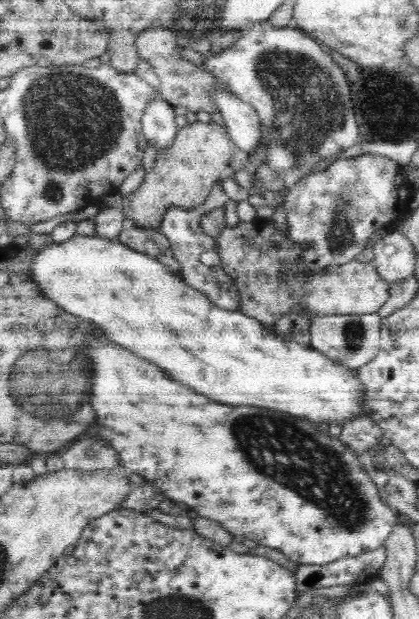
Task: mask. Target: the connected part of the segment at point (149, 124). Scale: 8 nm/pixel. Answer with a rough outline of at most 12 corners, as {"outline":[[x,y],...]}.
{"outline":[[161,94],[142,116],[145,139],[157,152],[177,134],[175,106]]}

